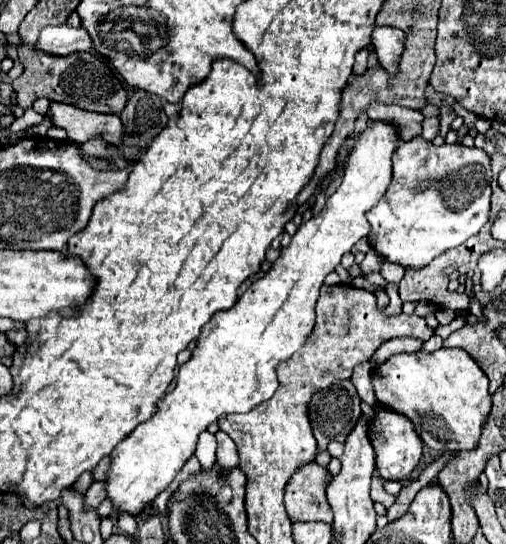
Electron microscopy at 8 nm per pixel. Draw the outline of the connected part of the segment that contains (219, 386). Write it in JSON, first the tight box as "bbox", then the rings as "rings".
{"bbox":[106,121,398,517],"rings":[[[370,121],[368,125],[372,127],[358,135],[348,157],[342,185],[326,199],[324,209],[298,227],[292,243],[280,251],[268,273],[256,279],[236,305],[214,313],[202,327],[192,357],[180,367],[176,387],[158,401],[154,417],[140,423],[112,451],[106,491],[116,511],[128,511],[136,517],[170,485],[194,453],[198,435],[210,423],[228,413],[248,413],[274,395],[278,387],[276,365],[292,357],[312,333],[316,301],[326,275],[340,265],[344,253],[370,233],[364,213],[376,205],[392,179],[390,157],[398,133],[388,123]]]}

